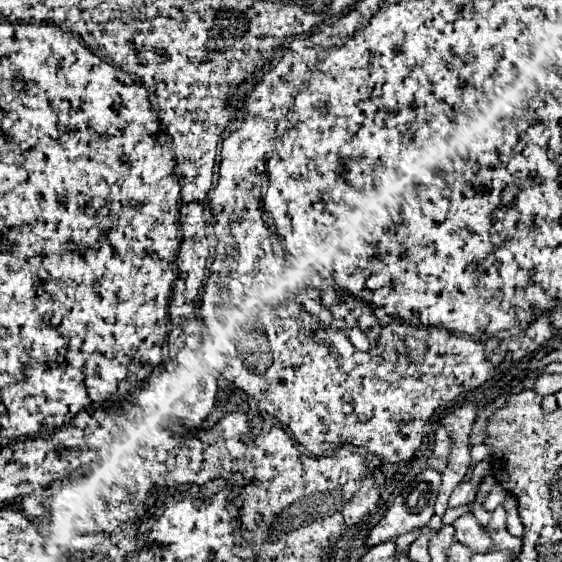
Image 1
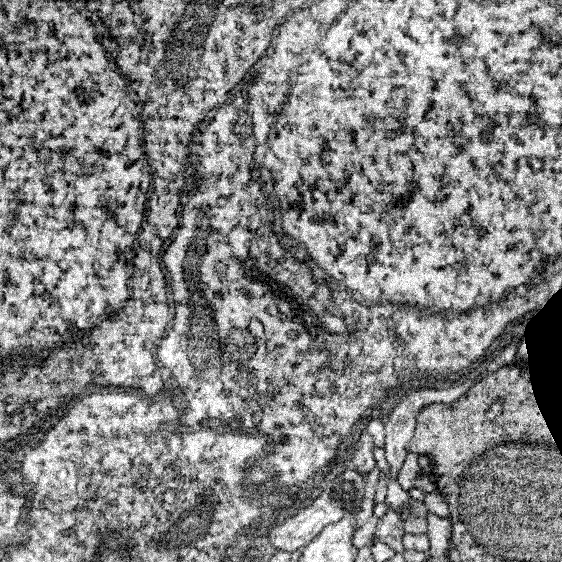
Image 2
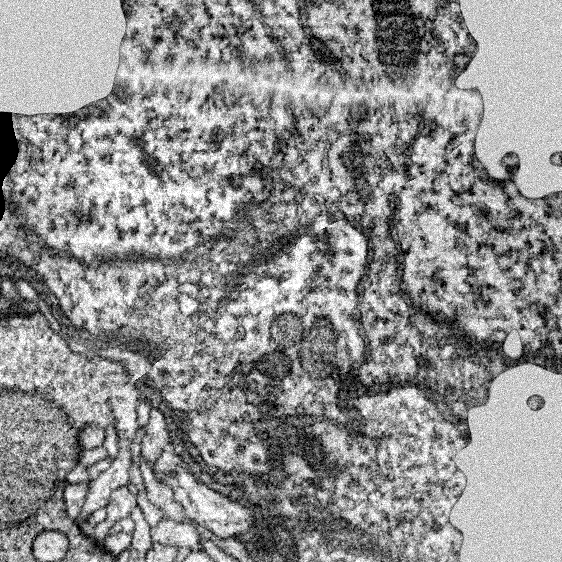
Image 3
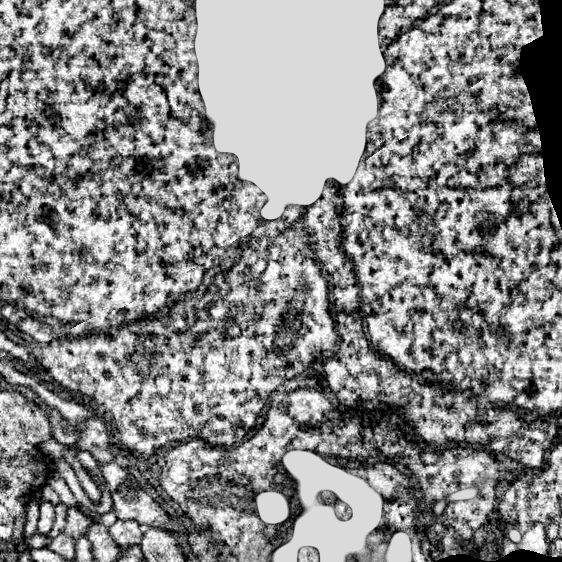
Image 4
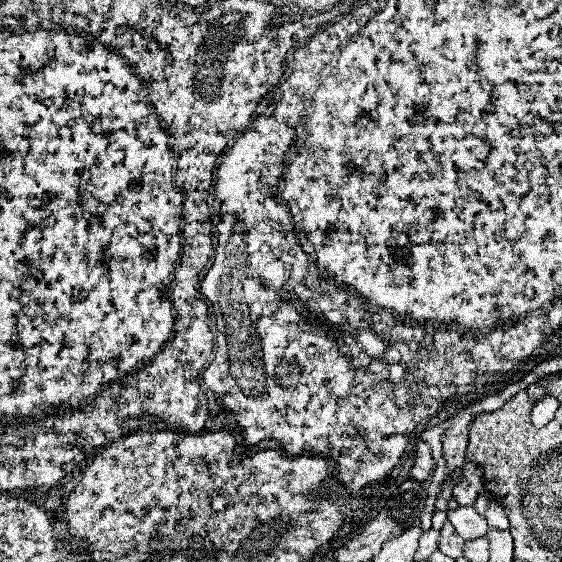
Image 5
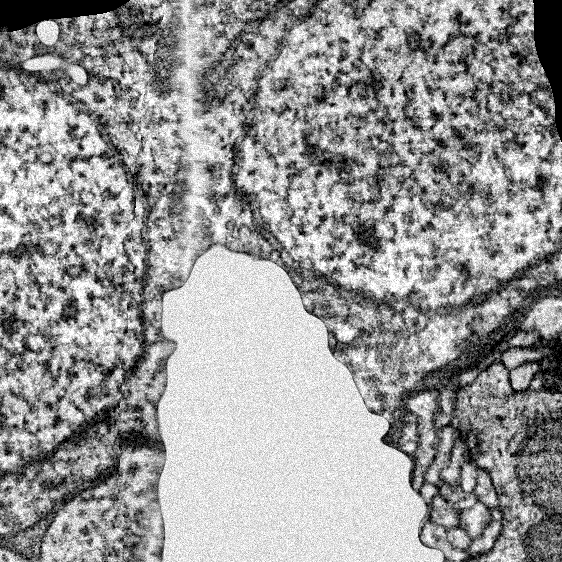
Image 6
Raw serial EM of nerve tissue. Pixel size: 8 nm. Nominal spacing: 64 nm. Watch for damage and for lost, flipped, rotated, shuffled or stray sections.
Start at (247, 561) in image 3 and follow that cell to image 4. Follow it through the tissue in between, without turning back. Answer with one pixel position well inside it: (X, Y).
(159, 548)

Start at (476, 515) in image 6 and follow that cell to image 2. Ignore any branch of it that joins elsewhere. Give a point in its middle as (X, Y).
(412, 542)

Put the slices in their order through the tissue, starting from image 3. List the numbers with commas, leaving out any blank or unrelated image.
3, 2, 5, 6, 1, 4

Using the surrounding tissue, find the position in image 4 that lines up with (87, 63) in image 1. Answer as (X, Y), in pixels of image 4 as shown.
(452, 17)

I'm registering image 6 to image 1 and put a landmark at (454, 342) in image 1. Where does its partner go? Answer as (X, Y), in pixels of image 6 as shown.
(421, 321)

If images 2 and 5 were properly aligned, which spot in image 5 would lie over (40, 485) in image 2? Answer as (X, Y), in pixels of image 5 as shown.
(96, 524)

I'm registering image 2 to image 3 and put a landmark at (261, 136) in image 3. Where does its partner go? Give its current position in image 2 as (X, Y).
(296, 167)

